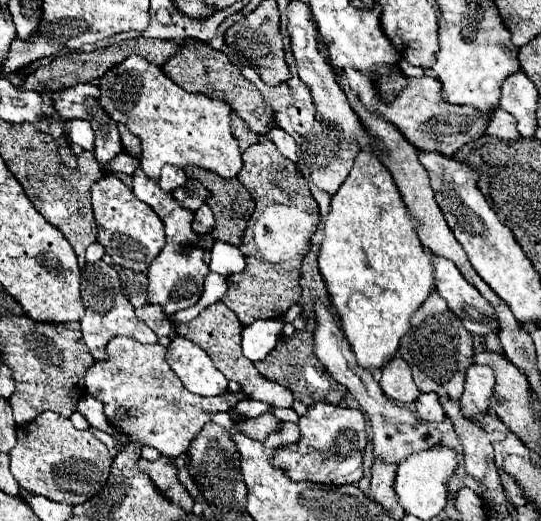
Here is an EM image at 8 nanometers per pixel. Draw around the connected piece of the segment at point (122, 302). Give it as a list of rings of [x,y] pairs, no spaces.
[[[103,259],[95,261],[95,263],[87,263],[81,269],[81,301],[85,305],[85,317],[81,319],[81,331],[83,331],[83,339],[89,347],[89,351],[93,353],[93,357],[97,361],[107,359],[105,355],[105,343],[111,337],[117,335],[125,335],[125,337],[133,337],[141,343],[157,343],[157,335],[135,317],[135,309],[133,305],[123,297],[121,293],[121,281],[119,281],[119,273],[115,271],[113,265],[105,263]]]

